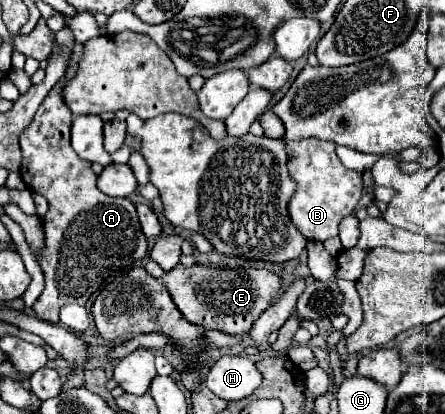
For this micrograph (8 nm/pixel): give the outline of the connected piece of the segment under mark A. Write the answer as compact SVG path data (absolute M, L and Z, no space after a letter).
M76 43L70 51L64 77L46 95L34 115L34 121L20 135L20 177L30 191L44 195L50 203L50 211L42 221L46 249L44 257L40 259L46 287L32 307L36 317L48 323L60 323L60 309L68 303L86 305L90 295L96 293L100 285L104 287L116 277L116 265L118 275L122 275L140 263L148 249L148 241L142 235L134 203L126 197L104 195L96 187L98 175L92 171L92 165L80 159L70 145L72 111L66 107L62 89L70 79L74 79L82 55L84 45Z

